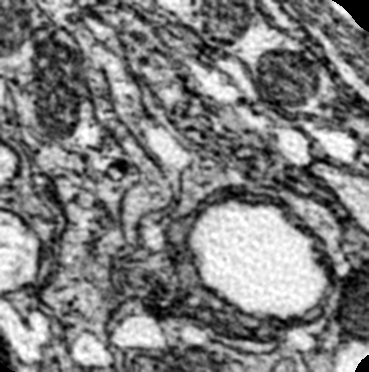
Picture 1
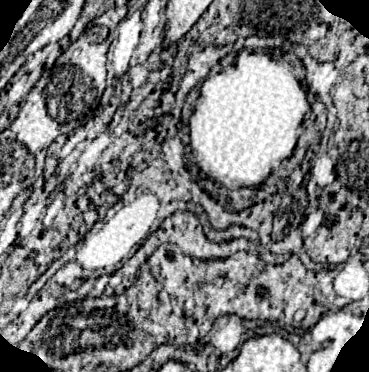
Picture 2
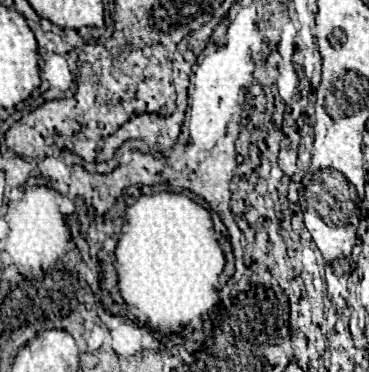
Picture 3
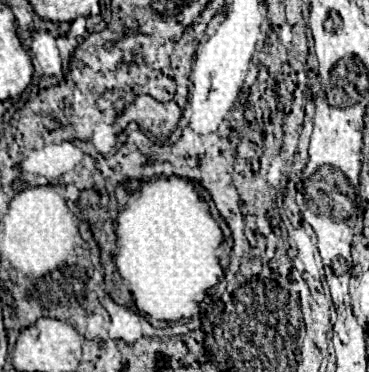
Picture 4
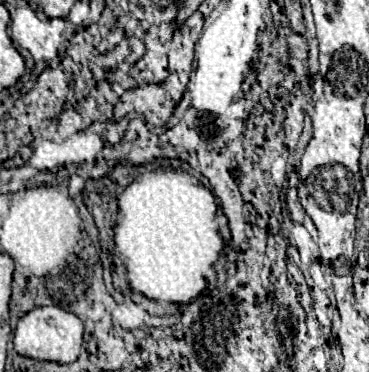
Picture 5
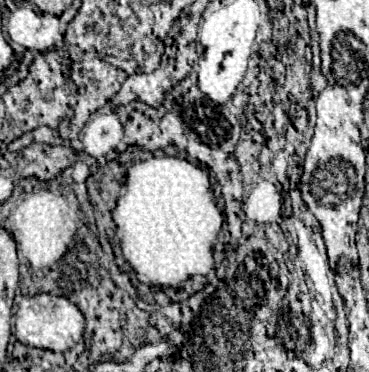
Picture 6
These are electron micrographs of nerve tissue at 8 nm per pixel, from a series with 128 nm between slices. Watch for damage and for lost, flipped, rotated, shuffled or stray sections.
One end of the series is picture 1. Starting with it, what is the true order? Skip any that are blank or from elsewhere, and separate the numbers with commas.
1, 2, 3, 4, 5, 6

